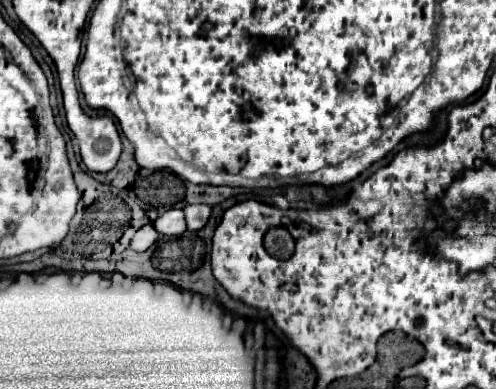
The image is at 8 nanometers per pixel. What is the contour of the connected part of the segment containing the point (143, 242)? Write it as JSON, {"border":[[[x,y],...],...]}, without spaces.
{"border":[[[152,223],[150,225],[144,225],[140,231],[136,231],[136,235],[134,235],[132,243],[130,243],[130,249],[134,249],[134,251],[146,251],[158,239],[160,239],[160,233],[156,231],[156,227]]]}

